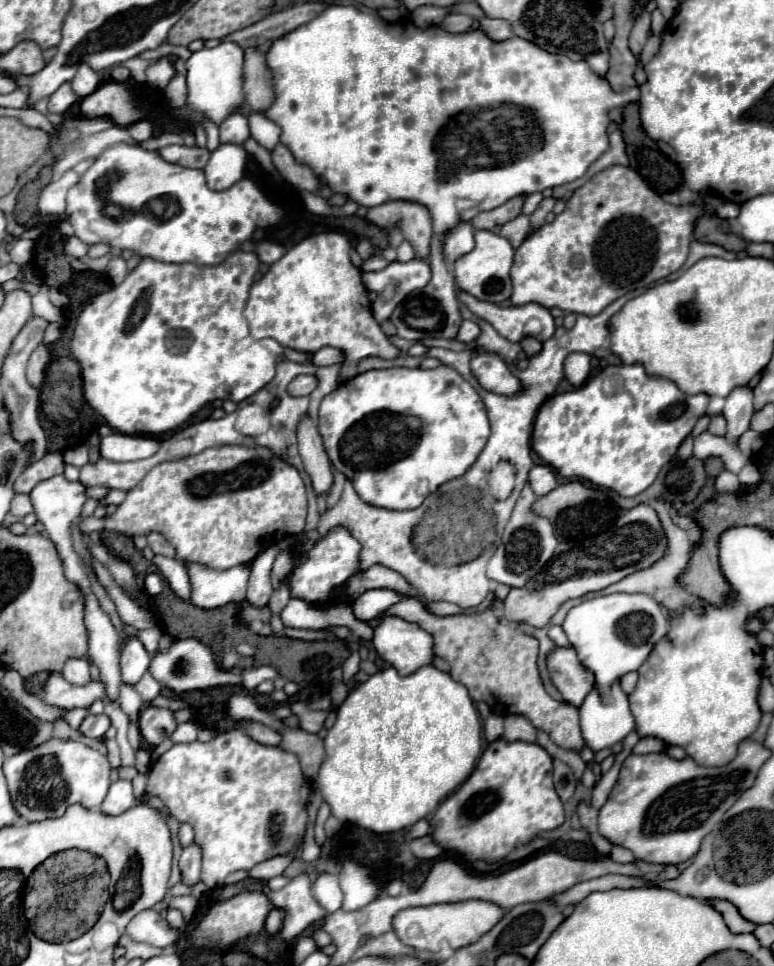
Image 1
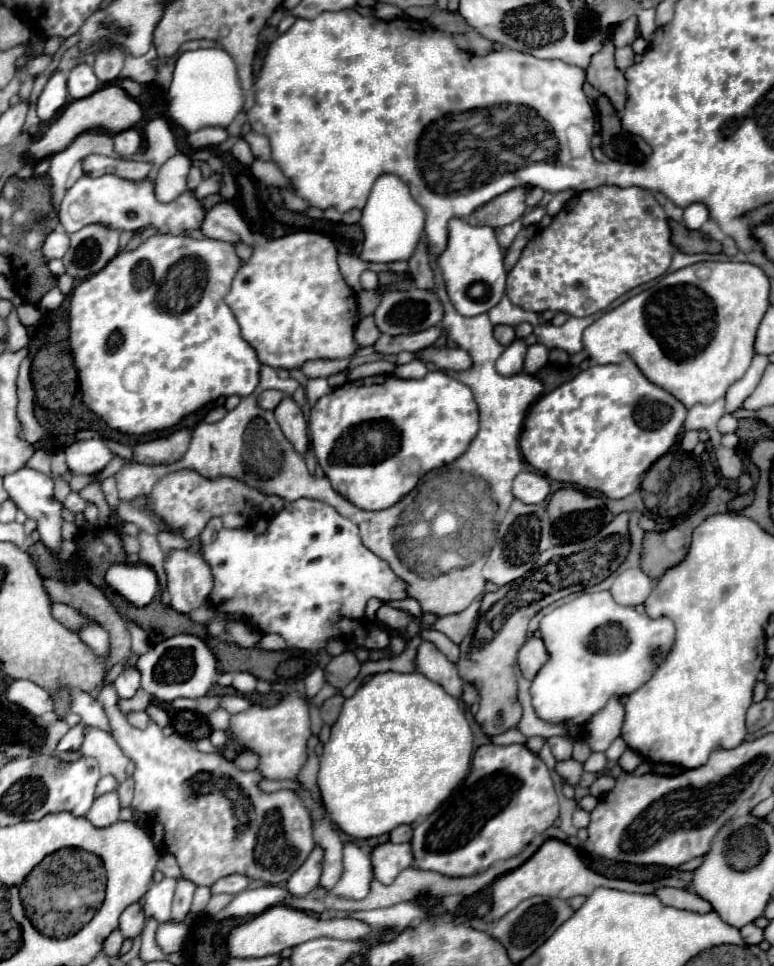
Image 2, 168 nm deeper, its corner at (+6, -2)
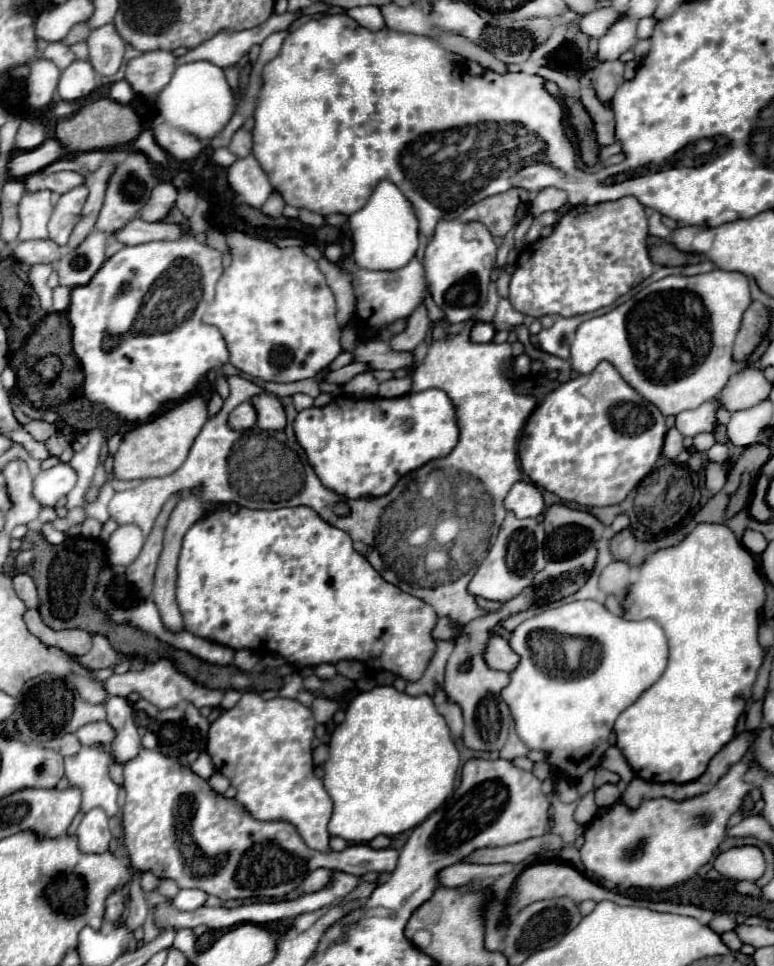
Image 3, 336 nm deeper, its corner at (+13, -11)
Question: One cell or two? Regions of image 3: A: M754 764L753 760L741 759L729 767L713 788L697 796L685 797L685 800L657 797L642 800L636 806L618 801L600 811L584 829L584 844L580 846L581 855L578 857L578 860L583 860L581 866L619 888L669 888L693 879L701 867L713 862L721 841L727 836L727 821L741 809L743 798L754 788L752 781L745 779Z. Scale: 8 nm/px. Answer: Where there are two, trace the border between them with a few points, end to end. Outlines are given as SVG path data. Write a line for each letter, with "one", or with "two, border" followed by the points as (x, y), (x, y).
A: one

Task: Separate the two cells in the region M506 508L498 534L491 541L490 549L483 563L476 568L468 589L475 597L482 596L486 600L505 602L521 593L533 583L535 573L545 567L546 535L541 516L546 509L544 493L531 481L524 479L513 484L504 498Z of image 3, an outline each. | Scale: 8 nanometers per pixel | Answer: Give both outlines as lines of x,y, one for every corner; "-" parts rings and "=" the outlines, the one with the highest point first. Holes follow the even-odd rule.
527,479
516,482
504,498
504,508
517,518
541,518
546,509
543,490
=
506,511
505,519
491,541
486,558
469,581
469,592
475,597
482,596
496,602
505,602
517,596
533,583
535,573
545,567
545,541
541,518
517,518
513,512

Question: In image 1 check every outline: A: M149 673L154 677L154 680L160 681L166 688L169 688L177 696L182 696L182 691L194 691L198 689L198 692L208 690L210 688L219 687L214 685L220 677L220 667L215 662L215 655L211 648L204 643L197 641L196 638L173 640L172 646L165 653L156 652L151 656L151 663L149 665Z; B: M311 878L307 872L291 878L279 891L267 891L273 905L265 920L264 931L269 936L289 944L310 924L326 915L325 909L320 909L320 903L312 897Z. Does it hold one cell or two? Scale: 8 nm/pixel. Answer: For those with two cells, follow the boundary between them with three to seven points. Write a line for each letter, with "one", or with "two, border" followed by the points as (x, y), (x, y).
A: one
B: two, border (273, 907), (275, 906), (283, 914), (281, 925), (275, 936)

